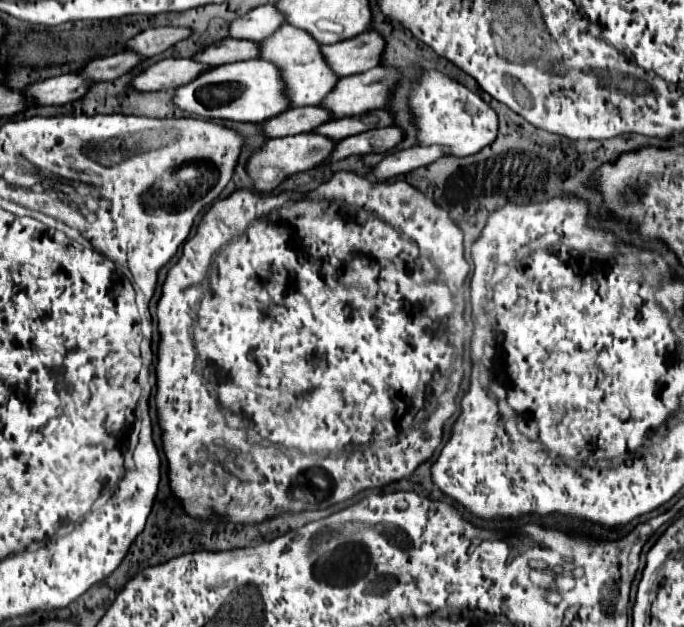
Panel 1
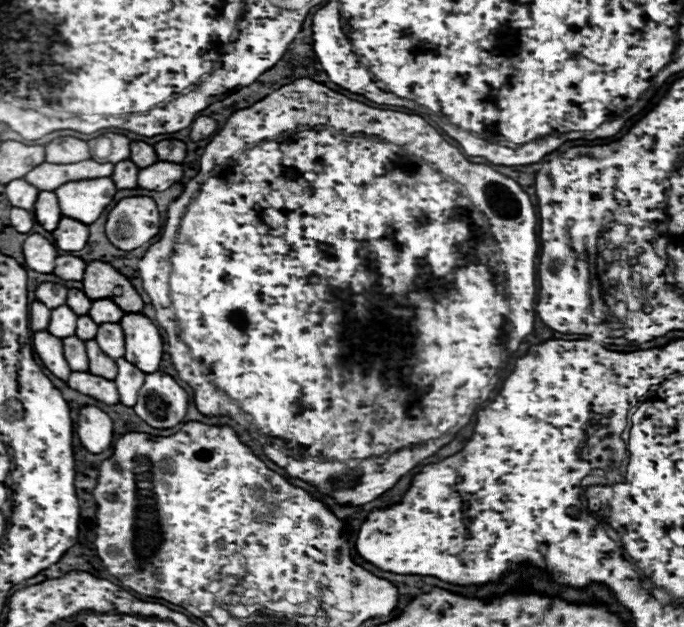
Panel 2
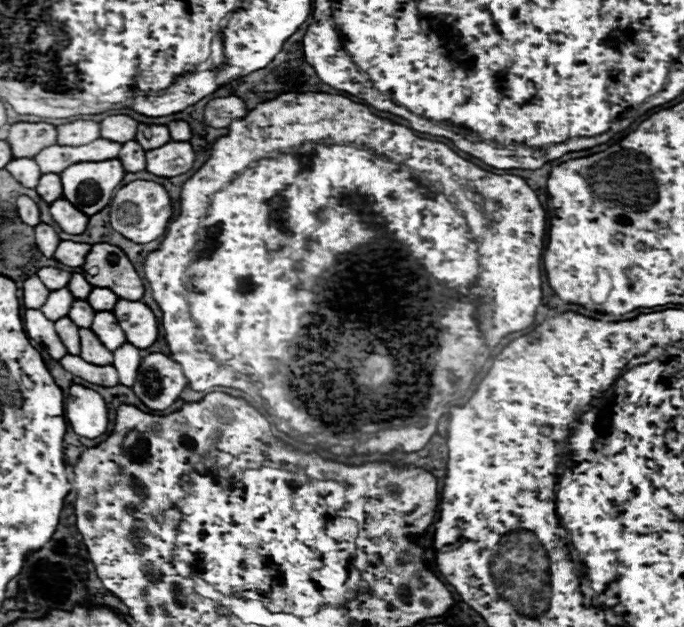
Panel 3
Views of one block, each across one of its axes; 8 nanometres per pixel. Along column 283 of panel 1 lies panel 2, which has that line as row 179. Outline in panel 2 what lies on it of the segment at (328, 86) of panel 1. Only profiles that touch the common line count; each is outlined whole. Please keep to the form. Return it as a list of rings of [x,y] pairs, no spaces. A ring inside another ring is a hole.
[[[92,158],[82,160],[82,162],[74,162],[74,164],[42,162],[34,170],[30,170],[30,174],[26,174],[24,178],[32,186],[38,186],[38,190],[54,192],[64,182],[82,180],[82,178],[102,178],[102,176],[110,176],[112,170],[114,170],[112,162],[100,164],[100,162],[94,162]]]

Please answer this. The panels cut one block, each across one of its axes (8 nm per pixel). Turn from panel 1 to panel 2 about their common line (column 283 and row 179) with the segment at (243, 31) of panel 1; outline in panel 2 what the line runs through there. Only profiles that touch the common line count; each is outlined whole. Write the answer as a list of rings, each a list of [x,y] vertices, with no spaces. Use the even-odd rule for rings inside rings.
[[[16,178],[16,180],[6,184],[6,196],[8,196],[12,206],[32,210],[36,196],[38,196],[38,188],[28,184],[24,178]]]

